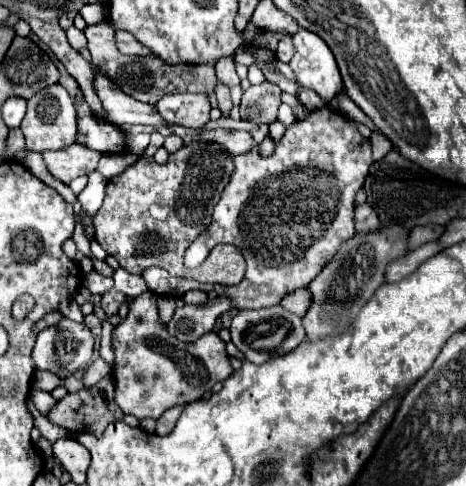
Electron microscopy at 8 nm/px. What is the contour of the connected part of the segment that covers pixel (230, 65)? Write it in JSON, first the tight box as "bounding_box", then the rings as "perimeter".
{"bounding_box":[215,56,241,87],"perimeter":[[[234,56],[220,59],[215,65],[217,80],[226,84],[228,87],[240,85],[241,80],[236,73]]]}

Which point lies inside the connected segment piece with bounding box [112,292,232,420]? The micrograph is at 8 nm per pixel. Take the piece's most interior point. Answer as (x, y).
(154, 372)

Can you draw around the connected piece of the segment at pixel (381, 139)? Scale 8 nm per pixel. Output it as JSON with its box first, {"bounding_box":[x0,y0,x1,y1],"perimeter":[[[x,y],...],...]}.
{"bounding_box":[370,132,392,160],"perimeter":[[[372,132],[370,144],[372,144],[372,154],[374,154],[376,160],[382,160],[392,150],[392,142],[380,132]]]}

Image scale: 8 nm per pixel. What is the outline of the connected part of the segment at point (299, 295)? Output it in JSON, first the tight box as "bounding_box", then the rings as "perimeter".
{"bounding_box":[280,288,312,316],"perimeter":[[[306,288],[304,290],[296,290],[294,294],[286,296],[282,302],[280,302],[286,310],[294,312],[296,316],[302,316],[308,312],[308,306],[312,304],[312,292],[308,292]]]}

